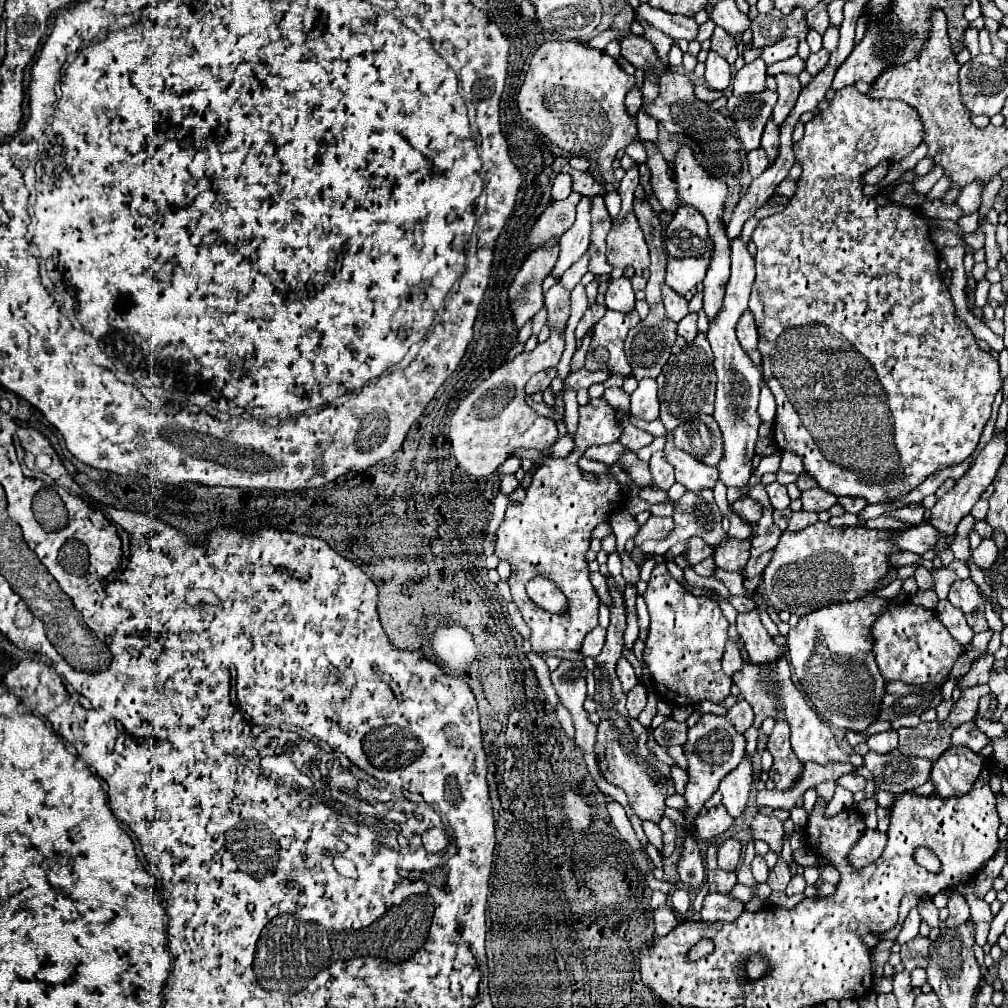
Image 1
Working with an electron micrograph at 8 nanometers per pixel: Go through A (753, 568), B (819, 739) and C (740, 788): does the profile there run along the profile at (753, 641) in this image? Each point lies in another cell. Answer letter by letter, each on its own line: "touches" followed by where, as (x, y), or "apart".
A: apart
B: touches (767, 661)
C: apart

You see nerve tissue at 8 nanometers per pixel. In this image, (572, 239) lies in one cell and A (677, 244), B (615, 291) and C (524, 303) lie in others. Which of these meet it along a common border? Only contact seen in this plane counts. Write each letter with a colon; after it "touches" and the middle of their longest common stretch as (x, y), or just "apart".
A: apart
B: apart
C: touches (556, 258)

